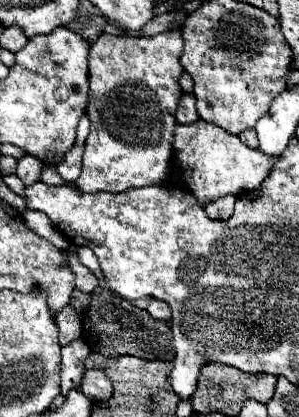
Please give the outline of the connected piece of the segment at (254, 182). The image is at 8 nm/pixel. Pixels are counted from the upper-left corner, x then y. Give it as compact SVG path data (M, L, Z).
M202 119L188 125L176 125L172 147L174 155L170 159L170 171L162 185L192 193L202 207L226 195L242 195L258 189L274 165L274 161L266 161L258 149L246 147L236 135L230 135L222 127Z

